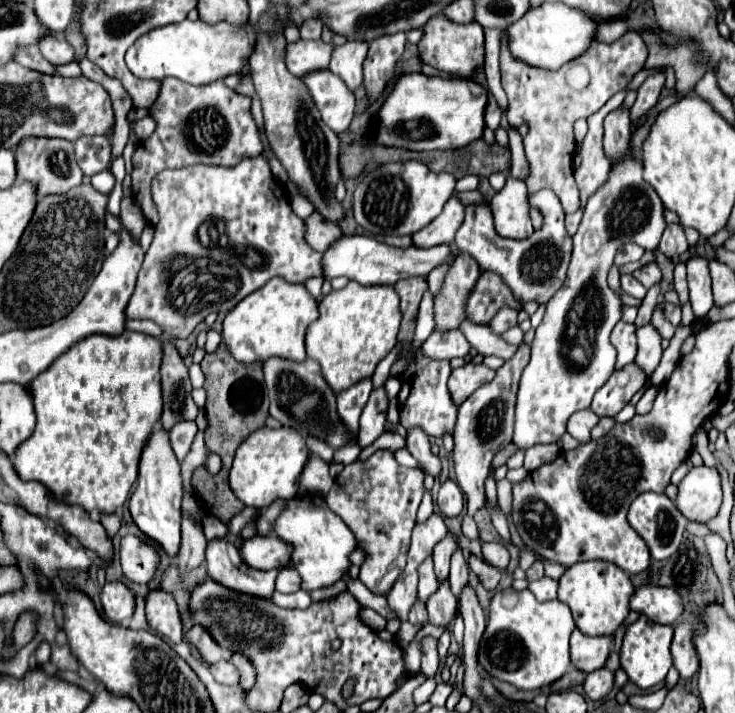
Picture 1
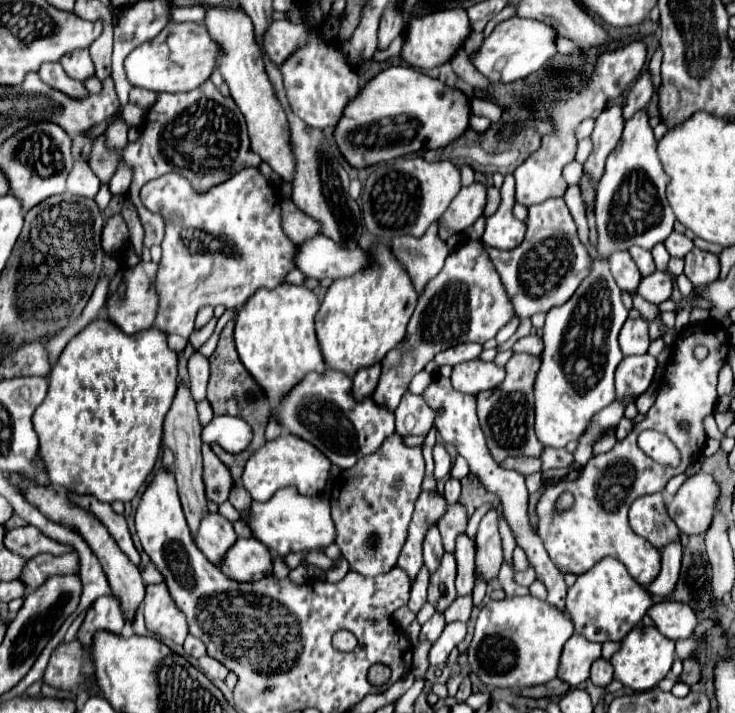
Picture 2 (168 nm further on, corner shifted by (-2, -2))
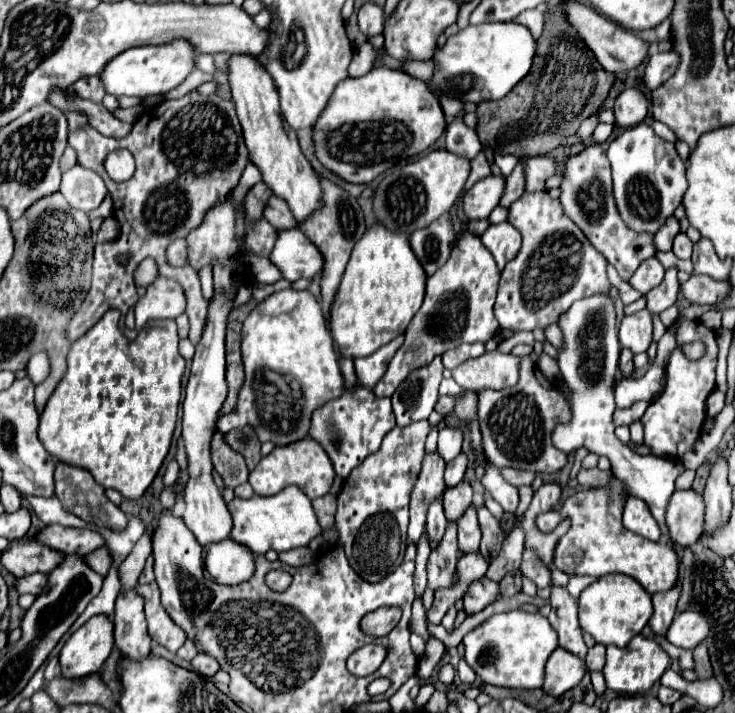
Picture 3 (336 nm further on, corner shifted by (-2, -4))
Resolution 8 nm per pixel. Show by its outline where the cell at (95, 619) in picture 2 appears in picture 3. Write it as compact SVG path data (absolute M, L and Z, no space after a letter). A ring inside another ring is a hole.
M93 616L69 636L59 654L61 678L79 680L97 674L113 650L113 622L107 616Z

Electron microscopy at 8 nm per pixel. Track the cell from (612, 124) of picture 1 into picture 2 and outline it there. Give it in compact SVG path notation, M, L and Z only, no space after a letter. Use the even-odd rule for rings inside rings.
M643 72L641 78L635 82L635 86L627 94L627 102L623 106L623 118L629 120L637 110L641 110L643 106L647 106L647 102L651 100L653 92L655 90L653 90L651 78L649 78L649 72Z

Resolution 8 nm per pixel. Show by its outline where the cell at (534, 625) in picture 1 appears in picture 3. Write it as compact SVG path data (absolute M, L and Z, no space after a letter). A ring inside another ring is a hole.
M513 610L505 614L493 614L481 626L473 628L463 638L463 646L465 660L481 682L503 688L533 690L543 686L545 662L557 648L557 634L545 616Z

